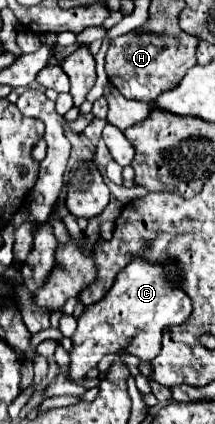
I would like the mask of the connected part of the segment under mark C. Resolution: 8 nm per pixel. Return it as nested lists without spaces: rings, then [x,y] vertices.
[[[133,259],[119,275],[111,291],[97,303],[89,305],[83,309],[81,317],[77,319],[77,331],[73,333],[73,349],[69,351],[69,377],[71,379],[83,379],[89,369],[97,367],[103,355],[107,353],[121,353],[127,351],[141,361],[151,361],[159,355],[159,345],[161,345],[161,329],[167,325],[181,325],[189,319],[191,315],[191,299],[179,291],[177,287],[171,285],[173,281],[167,279],[165,267],[161,263],[147,263],[145,259]]]

